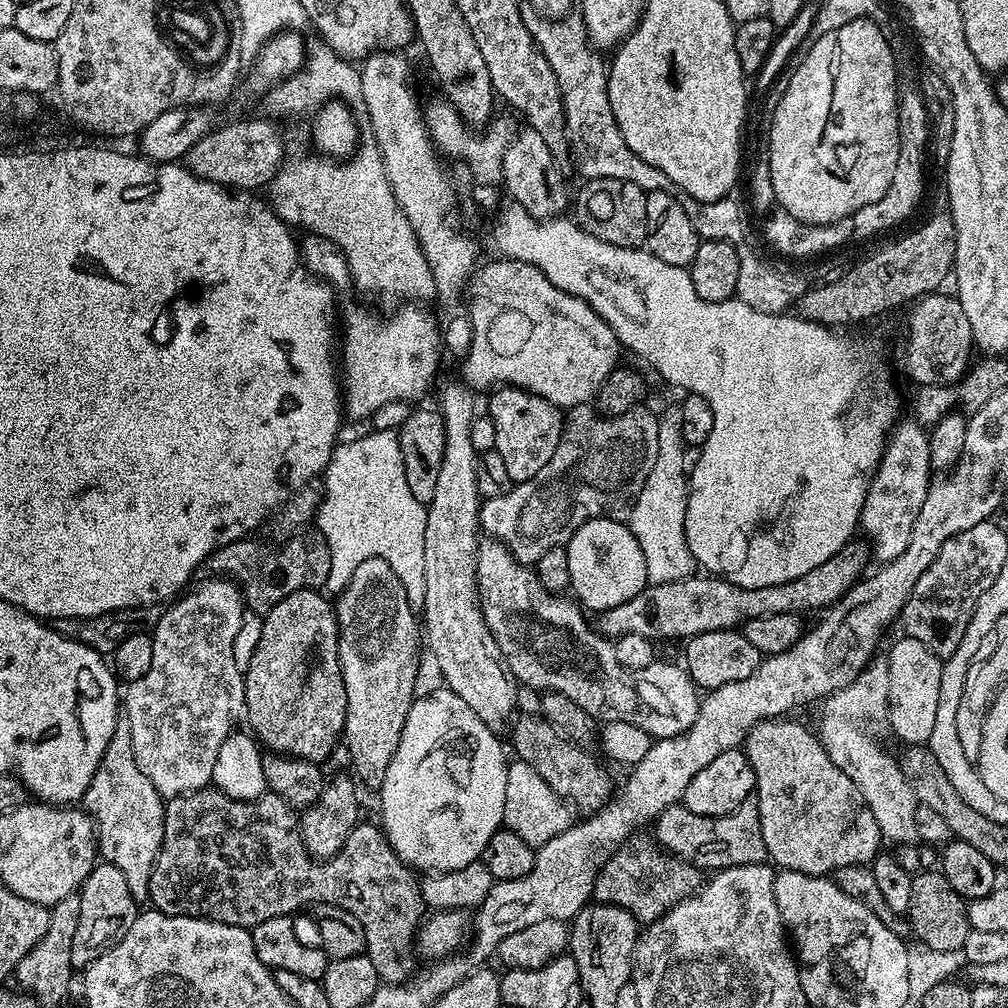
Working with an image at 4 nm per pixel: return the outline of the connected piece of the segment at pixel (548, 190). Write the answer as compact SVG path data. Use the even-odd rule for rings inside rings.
M529 126L522 127L520 132L517 131L512 138L512 145L506 150L506 154L502 160L502 184L508 187L508 192L515 203L521 204L525 210L532 215L537 221L554 221L563 217L564 212L570 208L570 192L568 196L568 184L564 181L564 172L560 169L561 161L550 150L550 146L546 146L546 142L542 138L542 134L538 130L534 130Z

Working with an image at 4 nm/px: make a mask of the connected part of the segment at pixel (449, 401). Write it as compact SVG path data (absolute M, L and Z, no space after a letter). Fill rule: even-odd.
M463 382L448 384L440 392L438 411L446 426L446 450L442 454L442 470L438 470L438 486L434 489L434 498L427 504L426 518L426 554L424 555L424 577L426 594L422 609L422 628L426 633L426 648L432 651L440 672L444 675L447 691L458 694L490 731L500 734L513 723L517 715L516 687L518 681L504 661L490 626L486 626L480 609L480 591L476 588L476 551L480 549L482 529L480 527L480 506L478 482L475 480L478 467L478 454L474 442L470 440L470 428L474 426L478 409L477 393Z

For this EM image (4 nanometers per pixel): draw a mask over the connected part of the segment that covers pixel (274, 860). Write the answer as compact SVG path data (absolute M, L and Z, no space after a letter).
M215 786L200 788L197 792L189 792L186 796L173 796L165 803L162 846L158 858L154 862L154 870L150 870L148 900L155 911L163 912L166 916L196 916L199 920L213 920L219 924L229 924L249 930L257 928L258 925L270 918L292 916L299 908L304 908L307 904L309 906L329 904L338 906L342 910L350 910L350 914L354 914L354 918L358 918L358 922L362 922L362 930L366 930L364 951L370 958L370 962L374 962L374 970L378 970L381 985L404 984L413 975L414 937L420 926L420 921L426 915L426 905L420 893L420 880L417 873L398 858L398 854L388 844L388 837L377 825L375 828L374 825L367 824L367 822L357 824L356 829L350 834L350 838L346 838L346 846L342 846L342 850L338 850L338 854L334 854L329 860L317 860L306 850L306 846L302 842L300 817L297 809L289 806L278 794L265 791L264 795L259 796L257 800L235 800Z

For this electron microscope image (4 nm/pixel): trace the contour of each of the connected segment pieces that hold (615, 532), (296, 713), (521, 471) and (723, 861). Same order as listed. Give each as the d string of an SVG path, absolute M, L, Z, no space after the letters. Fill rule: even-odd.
M599 516L587 520L566 545L570 588L579 603L589 611L601 612L629 601L647 587L646 562L642 548L627 523Z
M303 588L302 590L294 590L294 594L286 594L286 598L282 598L282 602L278 602L278 606L274 606L270 609L269 612L263 613L262 619L264 621L264 625L262 626L262 638L258 638L258 650L254 650L254 658L250 658L250 662L248 663L248 667L243 669L244 673L244 711L243 715L248 716L248 724L247 727L250 729L251 735L255 737L257 741L267 751L269 752L279 752L281 756L296 756L299 760L315 760L317 762L324 762L324 759L327 758L328 755L331 754L332 751L335 750L336 744L341 743L343 734L344 734L344 723L346 722L346 686L344 685L344 679L342 678L342 670L340 669L340 631L338 630L338 622L336 621L336 609L334 607L333 601L329 597L325 595L323 591L317 590L315 588Z
M500 386L489 396L492 397L488 400L486 415L494 422L494 451L502 456L513 485L535 480L558 450L558 442L566 430L565 413L546 398L521 388Z
M752 798L743 800L728 816L703 816L694 814L683 803L671 804L656 817L655 828L654 839L663 851L702 870L762 864L768 860L770 845L766 839L762 809Z

